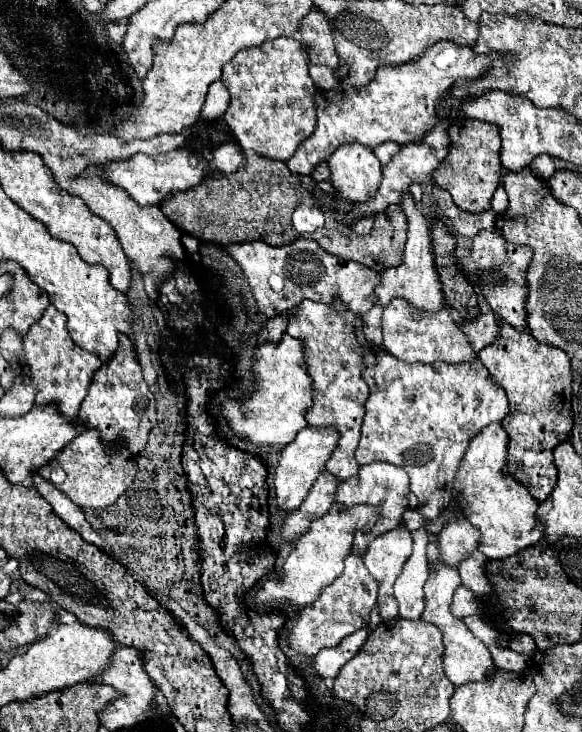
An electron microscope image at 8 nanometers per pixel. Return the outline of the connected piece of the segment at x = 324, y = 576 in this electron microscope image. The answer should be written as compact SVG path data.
M336 504L328 510L326 516L314 520L310 524L310 530L302 534L296 542L296 548L290 552L286 564L284 564L284 578L268 580L262 584L262 588L256 594L256 602L282 602L290 600L294 606L306 606L318 600L318 592L326 588L326 584L332 584L338 574L342 574L346 556L352 554L352 542L356 532L368 532L370 526L374 526L378 520L378 508L364 504L364 506L352 506L352 508L338 508Z

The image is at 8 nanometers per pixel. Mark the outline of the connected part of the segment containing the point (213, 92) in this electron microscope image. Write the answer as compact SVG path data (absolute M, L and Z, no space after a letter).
M222 80L210 84L208 94L206 94L206 102L202 106L202 116L204 120L220 120L228 108L228 94L226 94L226 86L222 84Z

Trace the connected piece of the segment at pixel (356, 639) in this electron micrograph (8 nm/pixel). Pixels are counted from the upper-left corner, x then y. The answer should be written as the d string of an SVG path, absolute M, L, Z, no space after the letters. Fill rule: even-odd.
M370 628L356 630L354 634L346 636L336 648L322 650L322 652L314 658L312 666L316 668L316 672L318 672L320 676L334 680L334 676L338 676L340 668L342 668L348 660L352 660L352 656L356 656L358 648L362 648L362 642L366 642L366 636L368 636L368 634L370 634Z

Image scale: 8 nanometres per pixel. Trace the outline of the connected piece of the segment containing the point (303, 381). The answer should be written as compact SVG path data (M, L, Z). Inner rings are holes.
M284 332L278 344L262 344L254 358L252 370L258 376L256 392L244 402L224 402L222 414L228 418L236 436L258 446L286 446L306 426L306 408L310 408L314 392L310 374L306 372L306 360L302 360L302 340L294 340Z

